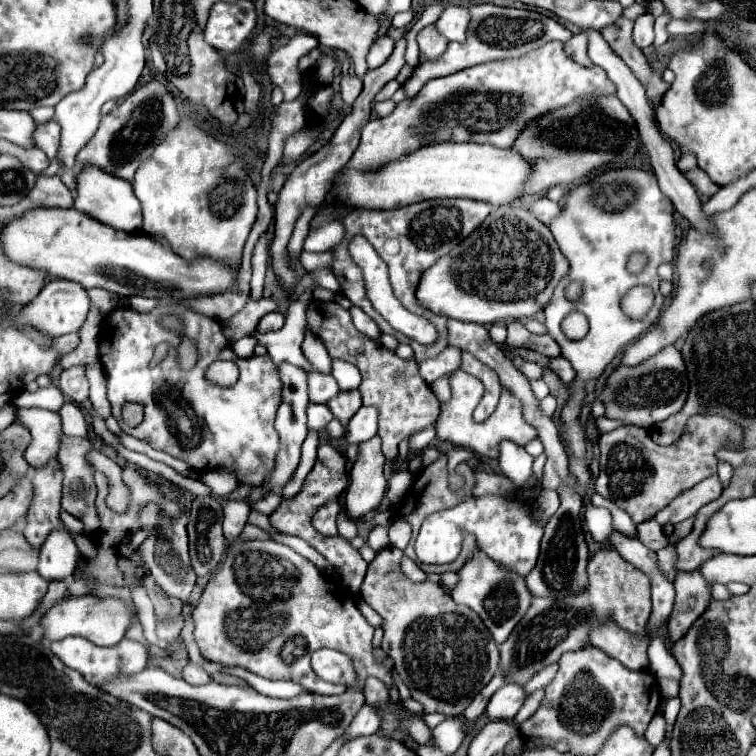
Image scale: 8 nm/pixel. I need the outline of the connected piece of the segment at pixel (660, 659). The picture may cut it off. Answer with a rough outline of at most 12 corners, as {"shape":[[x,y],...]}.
{"shape":[[659,632],[649,644],[649,668],[657,678],[681,678],[681,668]]}

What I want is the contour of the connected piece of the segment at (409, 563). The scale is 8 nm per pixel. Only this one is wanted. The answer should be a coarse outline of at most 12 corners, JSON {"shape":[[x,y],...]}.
{"shape":[[405,555],[400,567],[412,581],[427,580],[427,573]]}

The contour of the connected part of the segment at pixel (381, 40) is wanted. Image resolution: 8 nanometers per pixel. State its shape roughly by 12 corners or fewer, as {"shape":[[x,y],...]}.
{"shape":[[387,34],[373,42],[367,56],[369,68],[381,66],[393,52]]}

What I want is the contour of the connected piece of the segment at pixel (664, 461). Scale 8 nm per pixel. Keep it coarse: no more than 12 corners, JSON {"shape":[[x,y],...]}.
{"shape":[[693,416],[659,446],[645,428],[599,436],[595,492],[635,524],[717,474],[743,446],[727,416]]}

